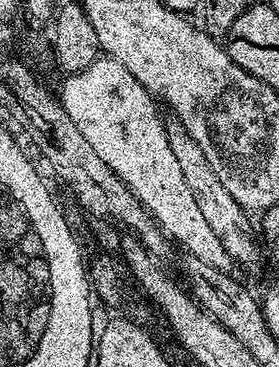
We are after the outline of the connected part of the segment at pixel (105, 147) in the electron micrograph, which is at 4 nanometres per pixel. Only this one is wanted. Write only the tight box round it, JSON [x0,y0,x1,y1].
[60,57,232,271]

